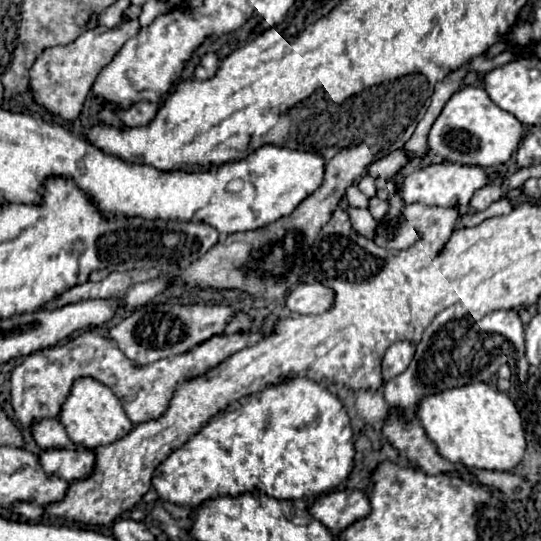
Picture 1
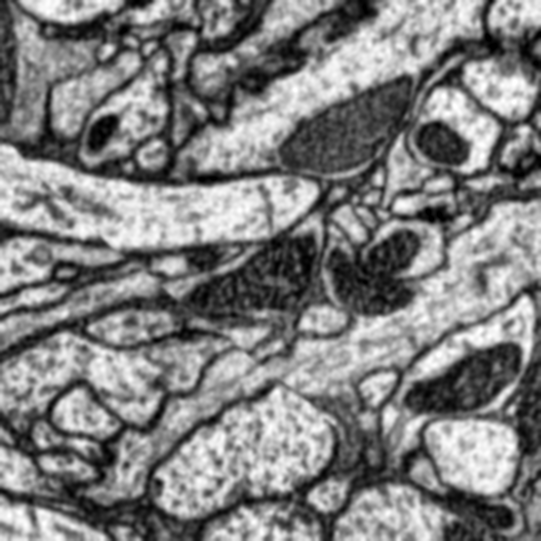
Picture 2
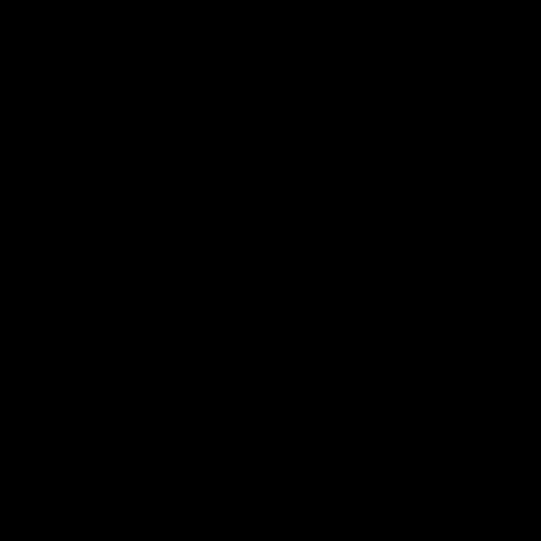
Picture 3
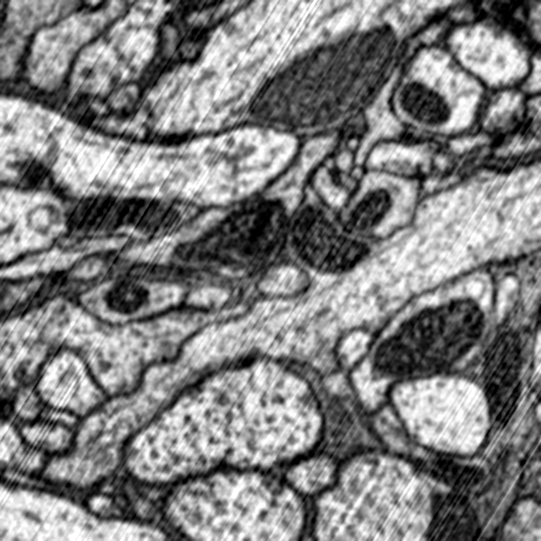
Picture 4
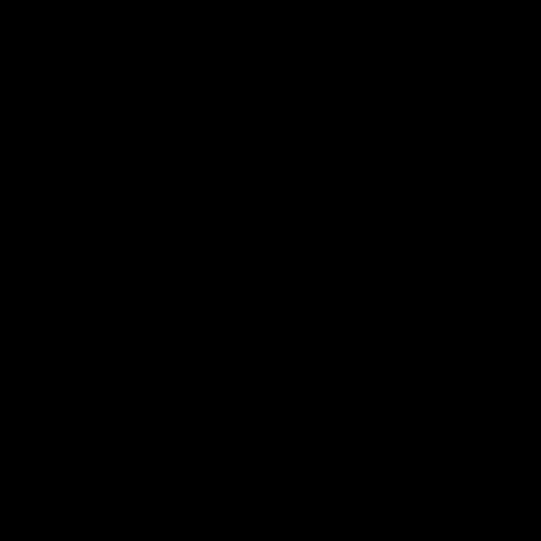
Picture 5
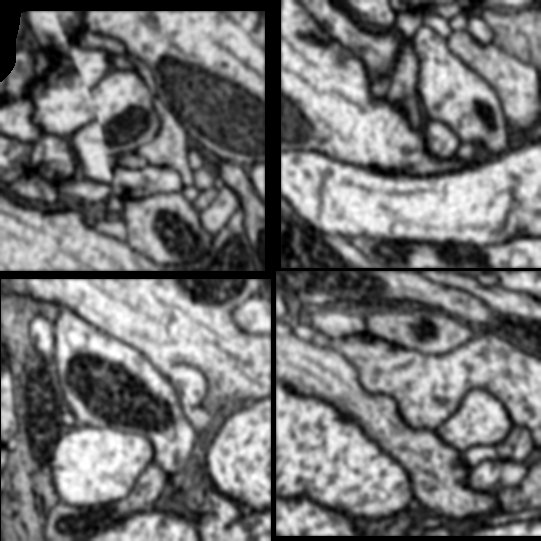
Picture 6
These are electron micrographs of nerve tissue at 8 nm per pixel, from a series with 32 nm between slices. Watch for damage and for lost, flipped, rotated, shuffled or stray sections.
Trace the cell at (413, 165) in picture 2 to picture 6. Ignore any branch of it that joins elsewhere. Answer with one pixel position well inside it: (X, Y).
(168, 150)

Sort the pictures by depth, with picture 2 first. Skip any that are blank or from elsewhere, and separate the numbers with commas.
2, 6, 4, 1

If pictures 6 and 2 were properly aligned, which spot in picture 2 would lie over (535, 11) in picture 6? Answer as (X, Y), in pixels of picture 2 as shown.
(52, 32)

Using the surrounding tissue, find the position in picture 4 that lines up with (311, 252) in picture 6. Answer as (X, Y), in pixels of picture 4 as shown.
(242, 227)

